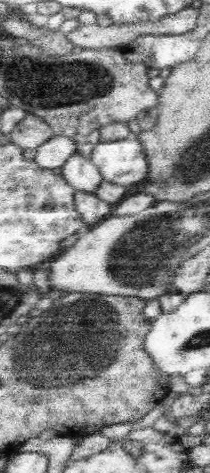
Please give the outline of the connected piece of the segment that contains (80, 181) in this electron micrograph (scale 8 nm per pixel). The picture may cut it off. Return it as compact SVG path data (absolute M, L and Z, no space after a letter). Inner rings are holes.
M78 153L71 155L61 169L65 182L77 192L94 194L102 181L100 172L91 158Z

